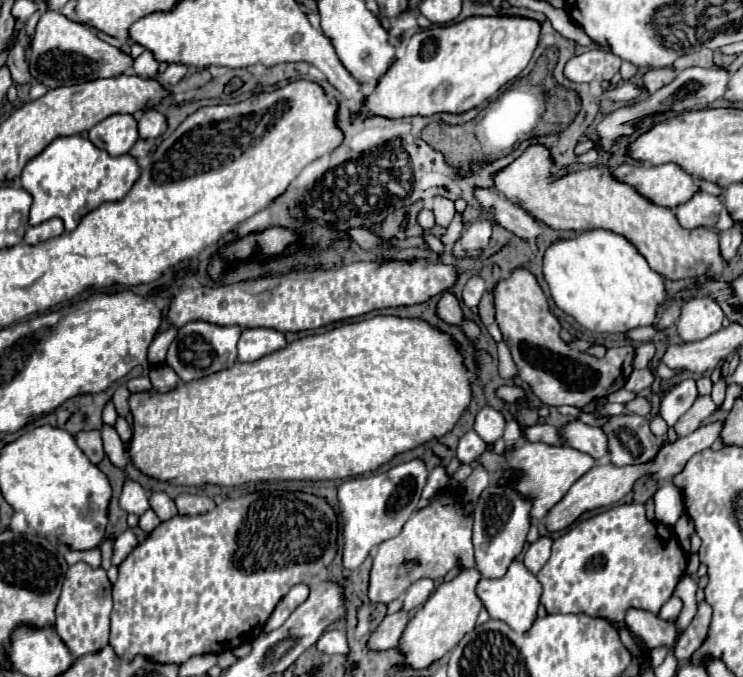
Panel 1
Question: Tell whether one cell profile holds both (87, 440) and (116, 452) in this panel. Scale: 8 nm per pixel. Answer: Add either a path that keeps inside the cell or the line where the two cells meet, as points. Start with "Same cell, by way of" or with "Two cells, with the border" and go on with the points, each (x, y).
Two cells, with the border (101, 430), (105, 456)

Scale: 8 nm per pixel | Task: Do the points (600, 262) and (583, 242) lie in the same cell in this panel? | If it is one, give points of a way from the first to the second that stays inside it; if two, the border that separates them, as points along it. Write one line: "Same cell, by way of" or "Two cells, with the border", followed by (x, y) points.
Same cell, by way of (593, 252)

